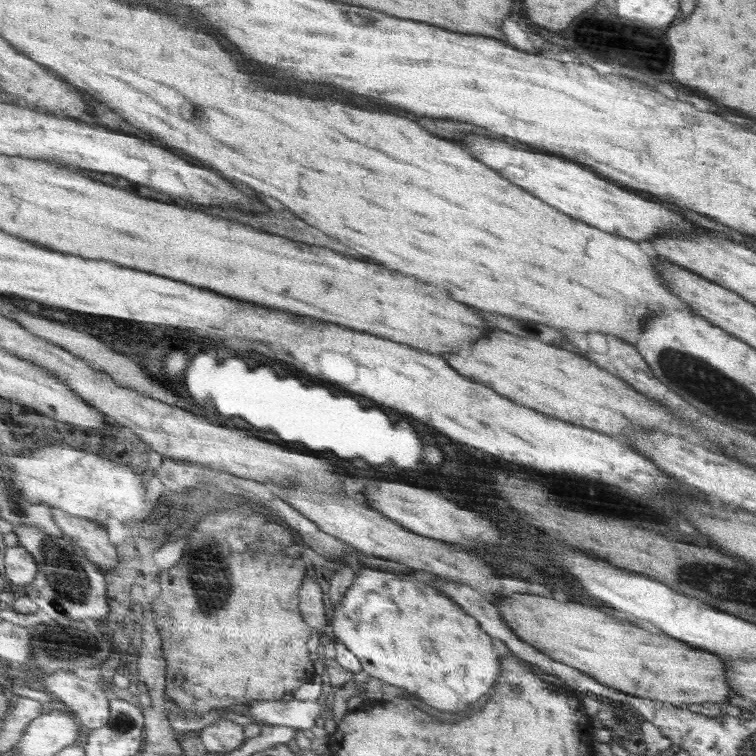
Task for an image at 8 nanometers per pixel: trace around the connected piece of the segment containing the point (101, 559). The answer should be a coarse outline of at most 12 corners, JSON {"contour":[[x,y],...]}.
{"contour":[[53,508],[56,524],[105,572],[120,551],[98,521]]}

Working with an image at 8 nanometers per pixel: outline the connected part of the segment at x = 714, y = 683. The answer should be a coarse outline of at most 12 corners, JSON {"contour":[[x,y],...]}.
{"contour":[[492,599],[530,646],[610,688],[685,707],[725,662],[582,604]]}

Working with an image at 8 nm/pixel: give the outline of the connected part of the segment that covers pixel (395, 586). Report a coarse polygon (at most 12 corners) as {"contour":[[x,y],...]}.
{"contour":[[361,570],[329,632],[364,672],[464,710],[501,662],[423,581]]}

